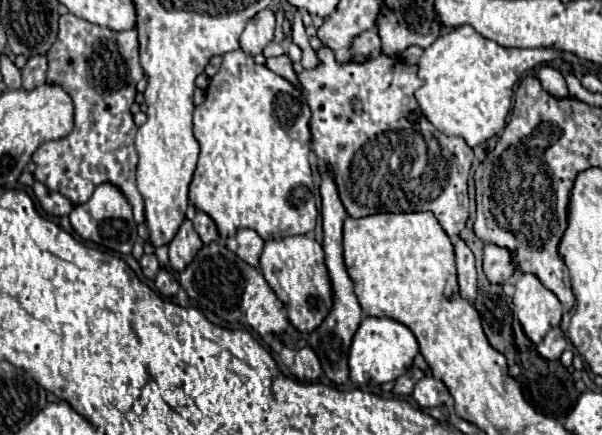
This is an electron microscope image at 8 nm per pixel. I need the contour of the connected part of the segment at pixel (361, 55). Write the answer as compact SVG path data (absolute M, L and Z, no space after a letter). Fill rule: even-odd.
M367 30L355 38L355 62L363 62L381 54L381 38L377 32Z

